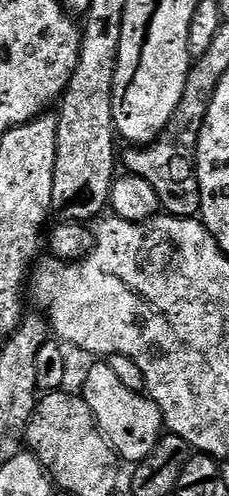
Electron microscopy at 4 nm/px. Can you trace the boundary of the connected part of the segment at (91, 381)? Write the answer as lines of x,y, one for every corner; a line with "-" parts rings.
93,362
89,373
85,376
85,392
83,398
91,410
97,429
105,435
105,441
113,447
114,453
122,461
136,462
147,458
151,450
155,450
157,441
163,435
163,421
157,403
148,395
127,390
123,382
119,382
115,370
107,362

